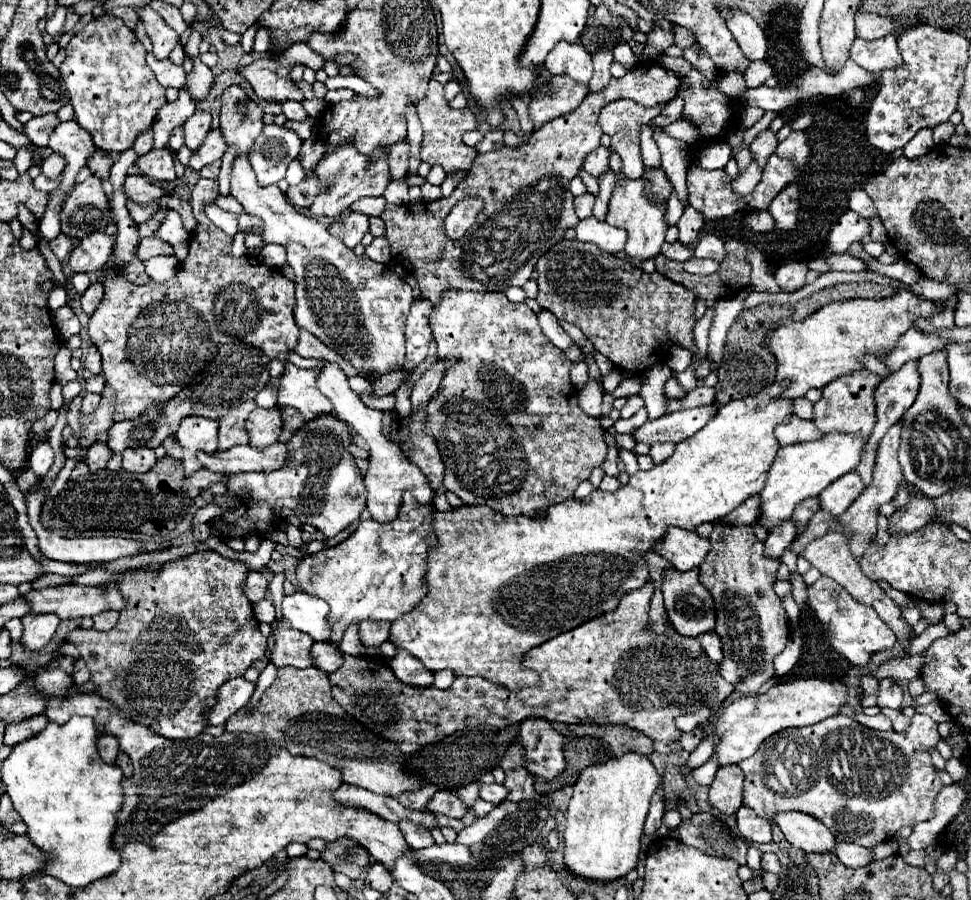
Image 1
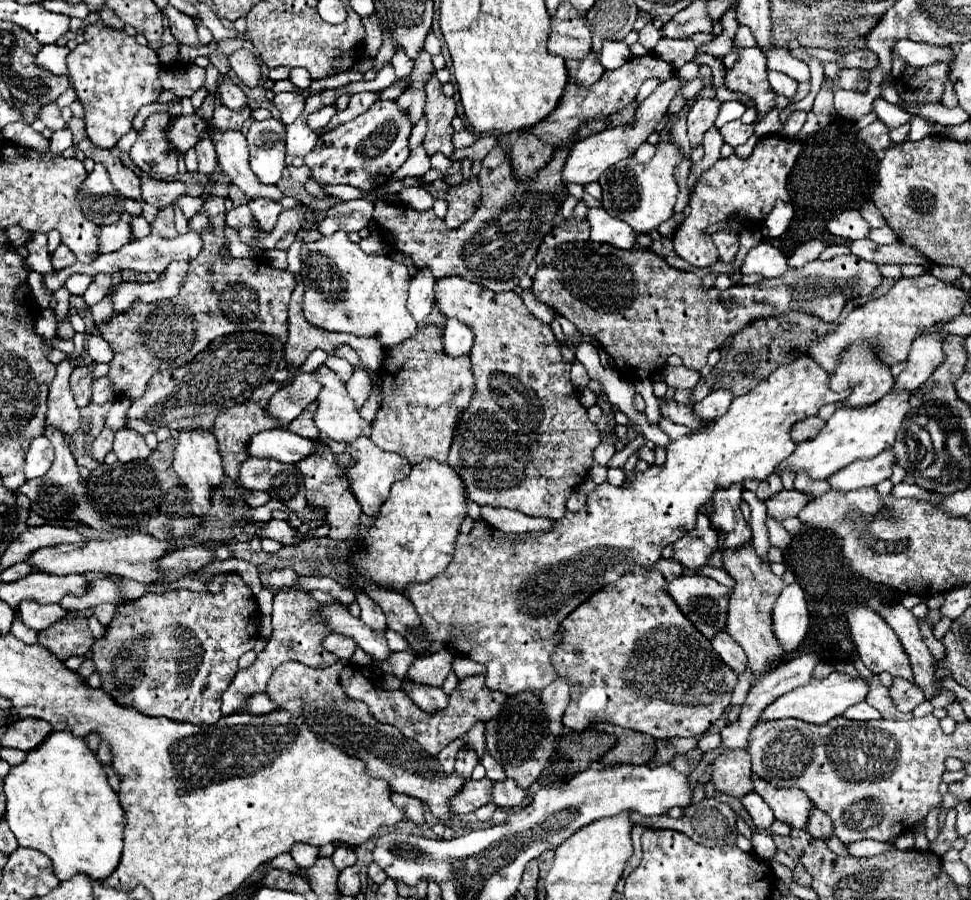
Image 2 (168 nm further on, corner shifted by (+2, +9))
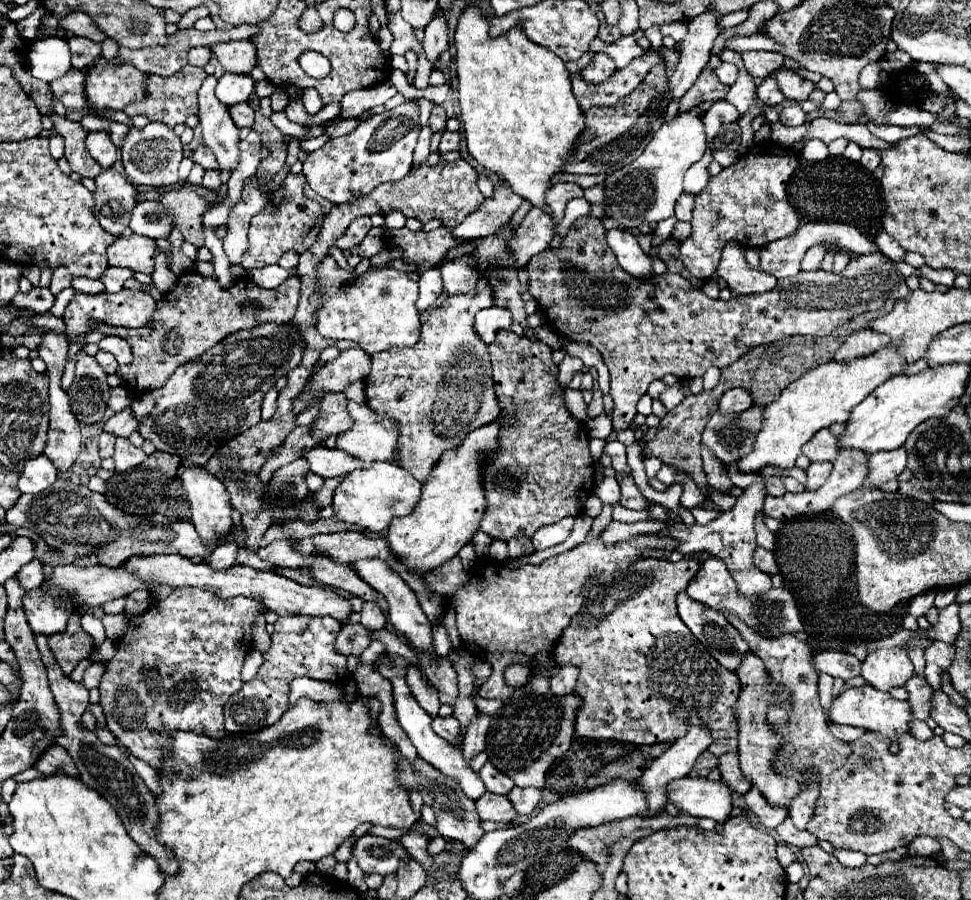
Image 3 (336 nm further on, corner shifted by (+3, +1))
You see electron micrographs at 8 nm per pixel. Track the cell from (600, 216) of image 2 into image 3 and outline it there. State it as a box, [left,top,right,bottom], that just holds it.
[605,229,651,277]

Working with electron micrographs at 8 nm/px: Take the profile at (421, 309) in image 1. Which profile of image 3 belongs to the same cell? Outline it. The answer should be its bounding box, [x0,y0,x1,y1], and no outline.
[417,269,443,313]

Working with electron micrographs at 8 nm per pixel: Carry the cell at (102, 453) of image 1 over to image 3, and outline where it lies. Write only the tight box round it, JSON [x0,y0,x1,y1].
[99,431,115,457]

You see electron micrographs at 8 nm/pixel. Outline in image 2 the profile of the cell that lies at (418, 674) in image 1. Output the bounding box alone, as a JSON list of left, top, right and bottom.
[408,679,448,713]

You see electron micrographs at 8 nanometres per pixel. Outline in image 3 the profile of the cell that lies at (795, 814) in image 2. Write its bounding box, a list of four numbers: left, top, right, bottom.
[735,653,799,809]

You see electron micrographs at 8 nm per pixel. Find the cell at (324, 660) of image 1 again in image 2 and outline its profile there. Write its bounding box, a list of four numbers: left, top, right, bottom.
[322,633,358,661]

